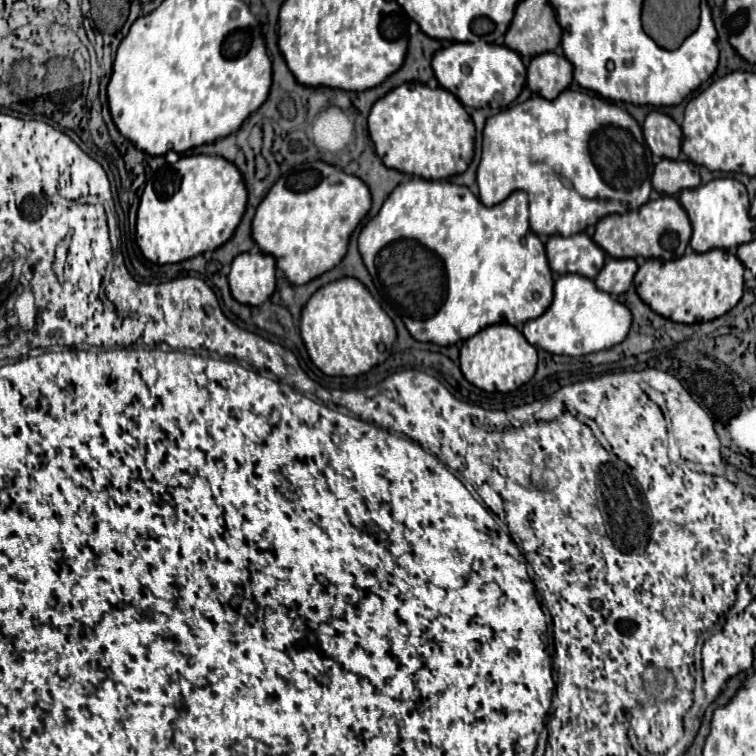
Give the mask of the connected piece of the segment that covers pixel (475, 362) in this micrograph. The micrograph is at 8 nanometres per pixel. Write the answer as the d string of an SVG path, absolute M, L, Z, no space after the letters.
M496 323L482 329L474 337L466 339L460 349L460 369L464 377L482 391L508 393L518 389L536 373L536 361L536 349L524 339L524 335L516 327L508 323Z

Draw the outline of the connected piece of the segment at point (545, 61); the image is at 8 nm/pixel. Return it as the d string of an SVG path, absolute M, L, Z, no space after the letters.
M542 53L528 65L528 87L534 95L554 99L572 83L572 63L564 55Z

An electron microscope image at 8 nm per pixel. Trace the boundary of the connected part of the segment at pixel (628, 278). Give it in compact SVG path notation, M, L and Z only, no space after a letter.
M608 259L608 263L602 267L594 283L600 291L606 291L610 295L620 295L628 291L628 287L632 285L636 271L638 263L634 259Z

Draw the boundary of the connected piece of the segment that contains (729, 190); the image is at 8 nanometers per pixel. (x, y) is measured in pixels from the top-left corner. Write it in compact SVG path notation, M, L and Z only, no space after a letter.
M720 177L696 189L682 191L680 203L686 209L694 229L690 245L696 253L706 253L710 249L734 249L754 239L754 223L748 215L750 209L748 191L740 181L732 177Z

